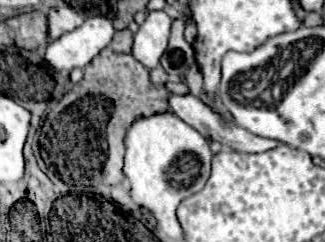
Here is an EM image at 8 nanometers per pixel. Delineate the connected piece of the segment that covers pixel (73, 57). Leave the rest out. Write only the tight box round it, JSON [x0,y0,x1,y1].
[45,16,115,70]

